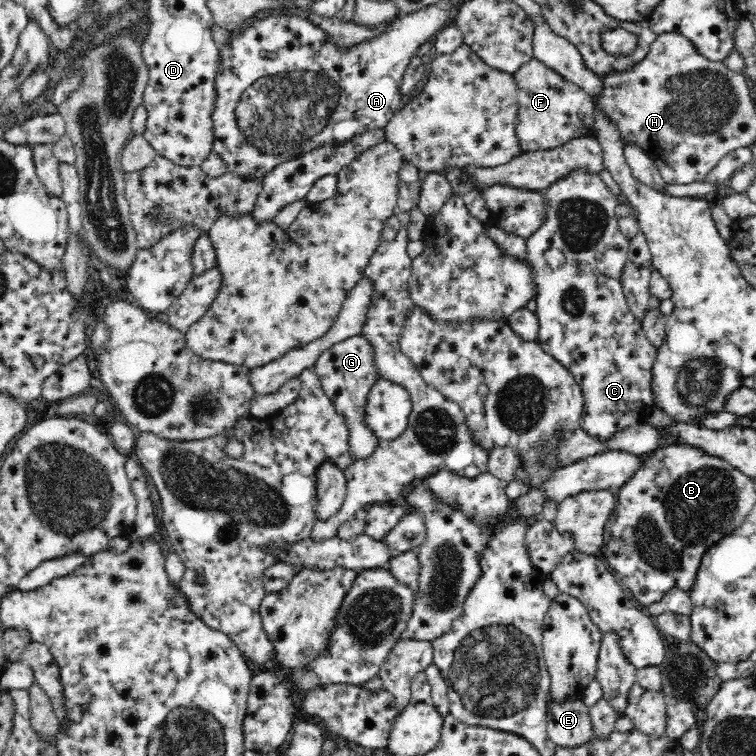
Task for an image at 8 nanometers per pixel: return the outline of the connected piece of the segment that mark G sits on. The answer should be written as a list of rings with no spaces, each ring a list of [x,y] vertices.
[[[352,336],[348,340],[333,344],[323,350],[314,363],[316,373],[320,378],[324,392],[332,399],[338,413],[344,413],[348,419],[348,439],[350,439],[350,451],[352,460],[369,455],[378,438],[365,428],[361,416],[366,402],[366,393],[380,380],[374,368],[373,352],[367,342],[360,336]]]

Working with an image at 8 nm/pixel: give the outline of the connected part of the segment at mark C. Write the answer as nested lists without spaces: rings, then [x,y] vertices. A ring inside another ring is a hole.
[[[579,170],[572,172],[564,180],[558,180],[556,184],[552,184],[550,188],[544,189],[540,193],[543,198],[543,205],[545,206],[543,219],[541,220],[540,226],[525,240],[526,264],[528,264],[528,268],[532,269],[532,281],[536,285],[535,314],[539,319],[539,332],[536,339],[543,350],[556,358],[556,360],[559,360],[564,367],[568,368],[580,384],[584,395],[584,406],[579,420],[579,426],[594,436],[601,436],[607,439],[617,430],[631,425],[638,420],[646,419],[646,415],[653,410],[653,400],[650,390],[650,384],[652,384],[651,368],[657,353],[657,348],[654,348],[652,343],[647,339],[647,336],[642,333],[643,328],[641,327],[641,323],[636,321],[636,317],[632,315],[630,308],[627,306],[626,295],[622,291],[623,286],[621,285],[621,280],[623,279],[624,268],[629,264],[628,251],[630,242],[620,230],[619,216],[616,214],[616,208],[622,200],[619,196],[615,196],[608,190],[599,176],[594,176],[587,172],[580,172]]]

